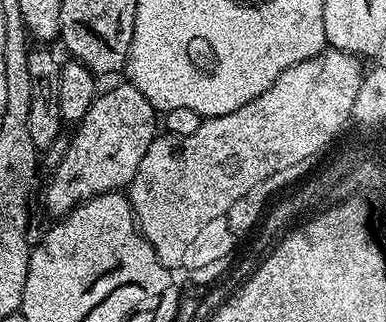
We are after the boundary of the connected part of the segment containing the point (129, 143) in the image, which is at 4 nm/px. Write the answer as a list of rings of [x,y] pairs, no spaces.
[[[123,81],[120,87],[111,87],[107,92],[96,94],[89,113],[74,128],[75,136],[69,139],[63,160],[53,168],[55,175],[43,203],[51,217],[62,217],[85,199],[94,195],[105,195],[109,191],[119,191],[130,184],[131,178],[145,157],[145,149],[157,137],[157,112],[155,106],[144,95]]]

